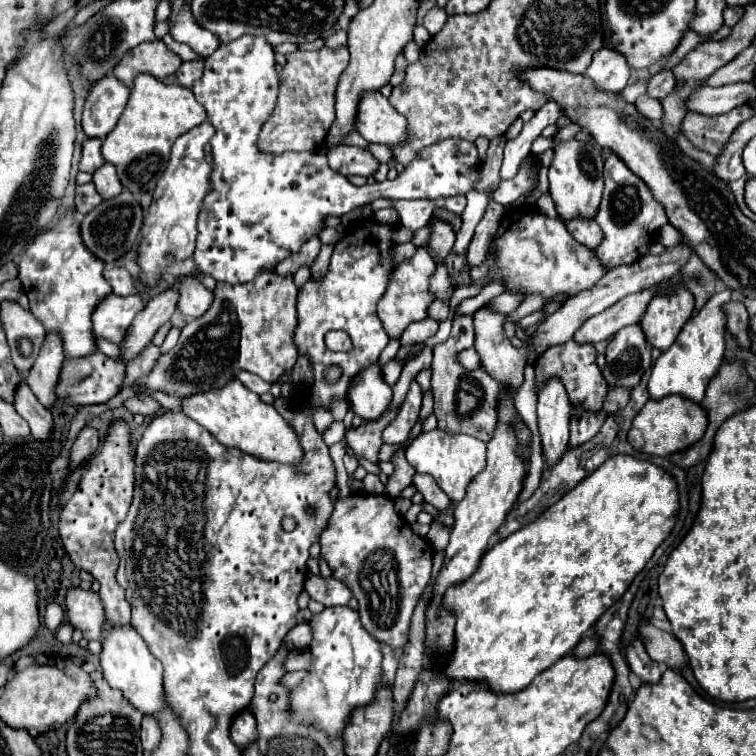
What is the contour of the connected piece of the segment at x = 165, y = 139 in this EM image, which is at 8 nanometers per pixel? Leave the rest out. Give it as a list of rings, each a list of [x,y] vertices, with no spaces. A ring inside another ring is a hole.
[[[139,74],[131,90],[129,104],[121,114],[121,124],[103,140],[103,158],[117,168],[121,184],[135,196],[153,190],[159,176],[165,172],[173,142],[203,124],[207,118],[205,108],[195,100],[189,88],[167,86],[155,76]]]

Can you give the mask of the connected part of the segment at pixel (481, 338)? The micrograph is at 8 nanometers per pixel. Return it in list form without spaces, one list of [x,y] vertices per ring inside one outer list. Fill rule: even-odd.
[[[479,308],[475,314],[473,314],[473,320],[475,320],[475,350],[479,352],[481,356],[481,364],[483,364],[483,370],[493,374],[493,378],[503,386],[503,388],[519,388],[523,384],[523,364],[525,364],[525,348],[519,350],[519,348],[513,348],[509,338],[505,336],[505,322],[507,322],[507,316],[501,314],[501,312],[495,312],[495,310],[489,310],[489,308]]]

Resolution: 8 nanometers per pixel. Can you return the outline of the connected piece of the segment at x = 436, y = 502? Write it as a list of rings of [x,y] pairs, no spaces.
[[[417,474],[415,480],[413,480],[413,484],[423,494],[425,502],[431,502],[437,510],[445,510],[449,506],[449,498],[441,492],[441,488],[433,480],[433,476],[429,476],[429,474]]]

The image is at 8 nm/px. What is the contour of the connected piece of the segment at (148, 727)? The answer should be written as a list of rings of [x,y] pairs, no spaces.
[[[143,716],[143,720],[141,720],[141,742],[143,742],[145,754],[149,754],[157,746],[159,736],[161,736],[161,730],[157,726],[157,720],[153,716]]]

